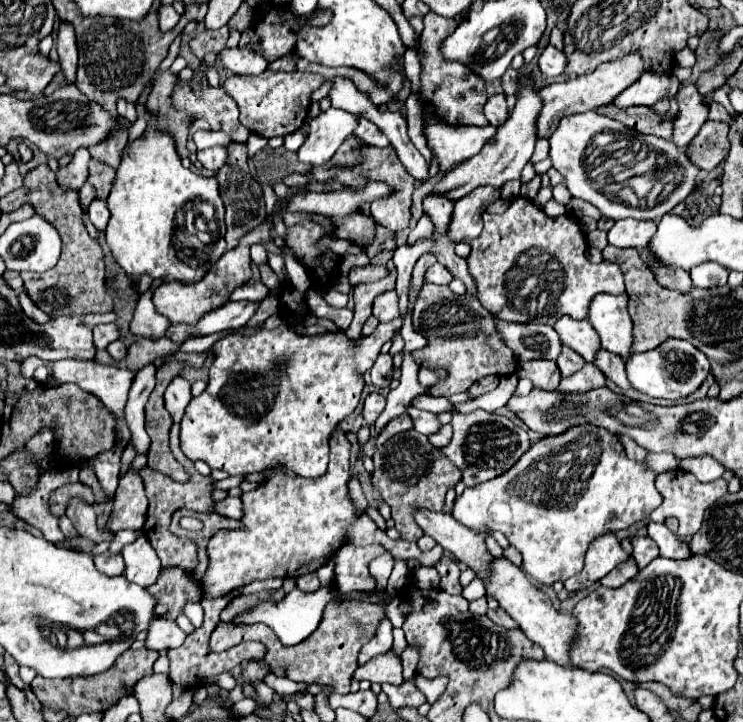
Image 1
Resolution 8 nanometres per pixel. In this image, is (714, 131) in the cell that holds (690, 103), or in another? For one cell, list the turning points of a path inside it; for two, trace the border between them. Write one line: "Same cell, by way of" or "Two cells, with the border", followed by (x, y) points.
Two cells, with the border (684, 152), (684, 150), (689, 145), (691, 145), (692, 140), (698, 135), (698, 132), (702, 129), (702, 126), (709, 119)

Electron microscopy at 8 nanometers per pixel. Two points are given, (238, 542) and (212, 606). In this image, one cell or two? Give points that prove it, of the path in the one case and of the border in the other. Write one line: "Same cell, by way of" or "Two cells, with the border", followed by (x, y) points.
Two cells, with the border (203, 595), (220, 597), (256, 580), (264, 581), (279, 577), (284, 579)

